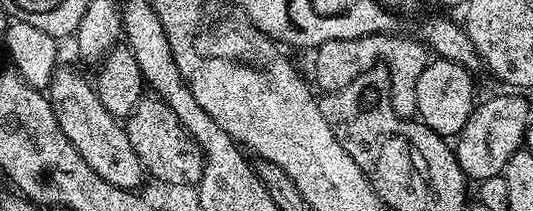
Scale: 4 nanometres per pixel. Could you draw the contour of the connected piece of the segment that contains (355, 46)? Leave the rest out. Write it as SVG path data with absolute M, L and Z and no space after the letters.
M396 33L392 34L372 34L371 36L359 36L355 40L327 40L327 44L319 44L315 47L313 58L313 74L317 77L315 86L318 91L332 92L347 88L355 76L365 74L369 69L378 64L384 64L389 70L389 79L391 80L391 104L400 118L412 119L417 112L419 99L415 96L415 88L419 85L419 75L422 74L423 68L431 60L431 54L428 49L416 37L397 38Z

